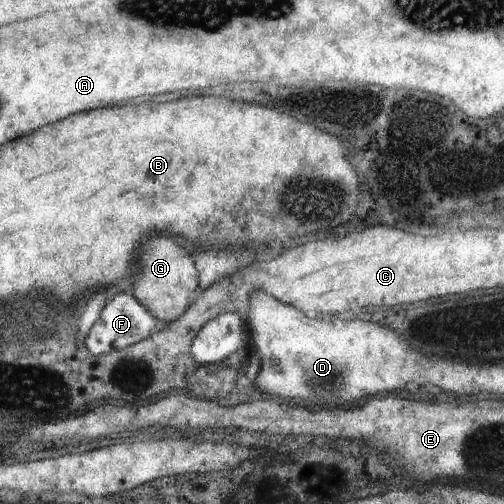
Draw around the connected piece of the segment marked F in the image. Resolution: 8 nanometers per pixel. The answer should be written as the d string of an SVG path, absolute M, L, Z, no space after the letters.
M118 294L103 307L100 317L89 330L85 343L96 357L121 350L149 338L161 328L160 321L132 294Z

